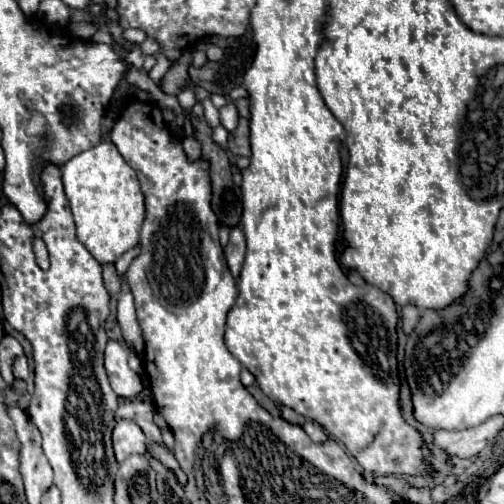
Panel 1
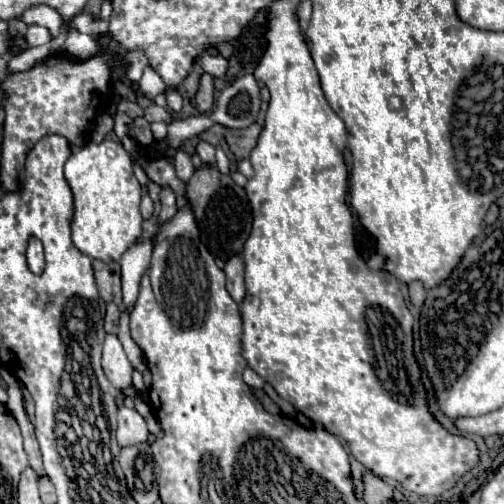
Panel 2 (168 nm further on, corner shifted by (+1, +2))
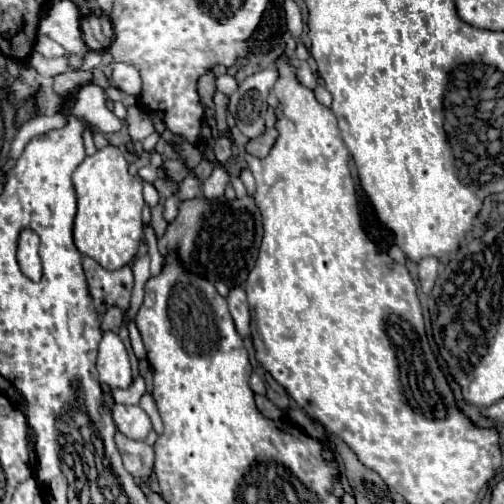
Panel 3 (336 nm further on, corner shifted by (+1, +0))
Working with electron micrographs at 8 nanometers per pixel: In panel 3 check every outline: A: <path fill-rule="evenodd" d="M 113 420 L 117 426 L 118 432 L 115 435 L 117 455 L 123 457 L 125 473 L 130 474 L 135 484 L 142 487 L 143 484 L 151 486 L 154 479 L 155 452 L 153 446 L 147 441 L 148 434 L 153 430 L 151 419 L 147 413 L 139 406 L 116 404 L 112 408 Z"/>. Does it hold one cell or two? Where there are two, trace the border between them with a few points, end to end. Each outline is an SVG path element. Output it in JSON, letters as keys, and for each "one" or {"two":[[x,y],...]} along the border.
{"A":{"two":[[118,432],[135,440],[146,440]]}}

